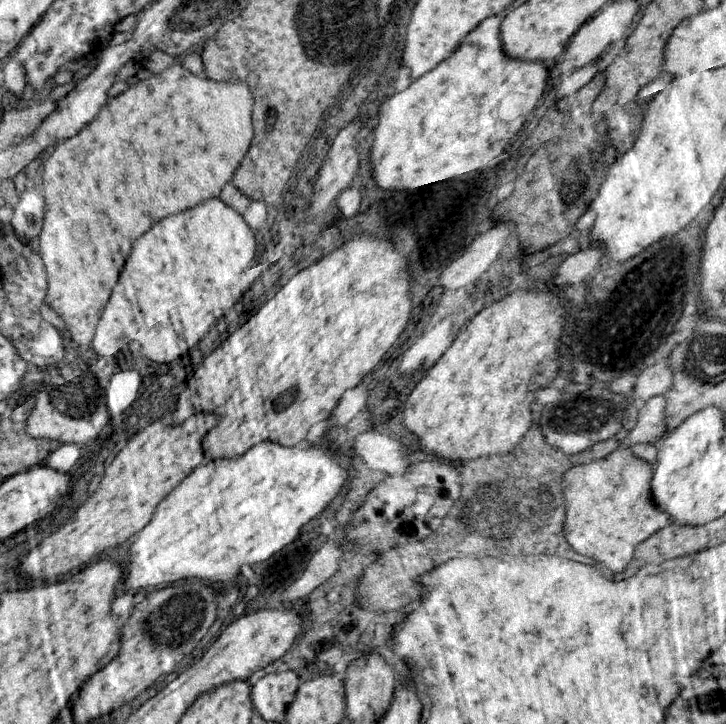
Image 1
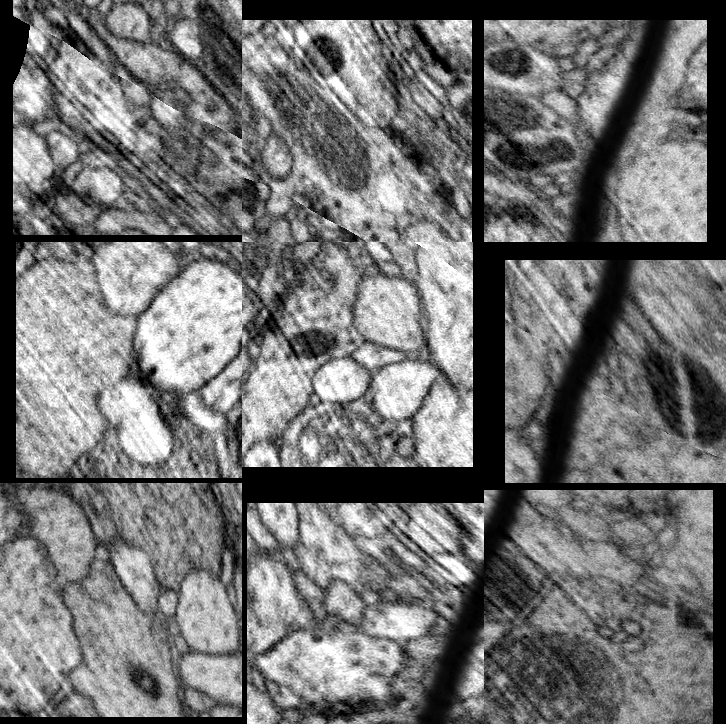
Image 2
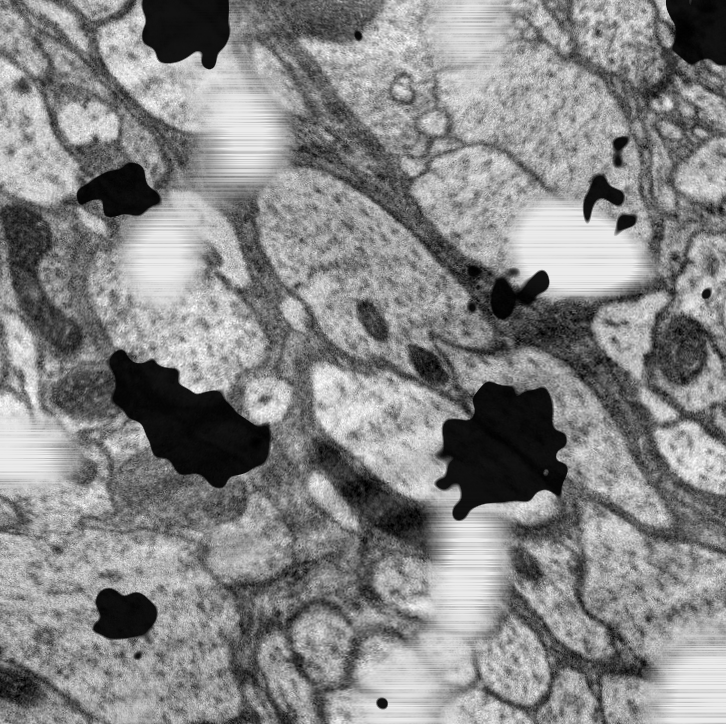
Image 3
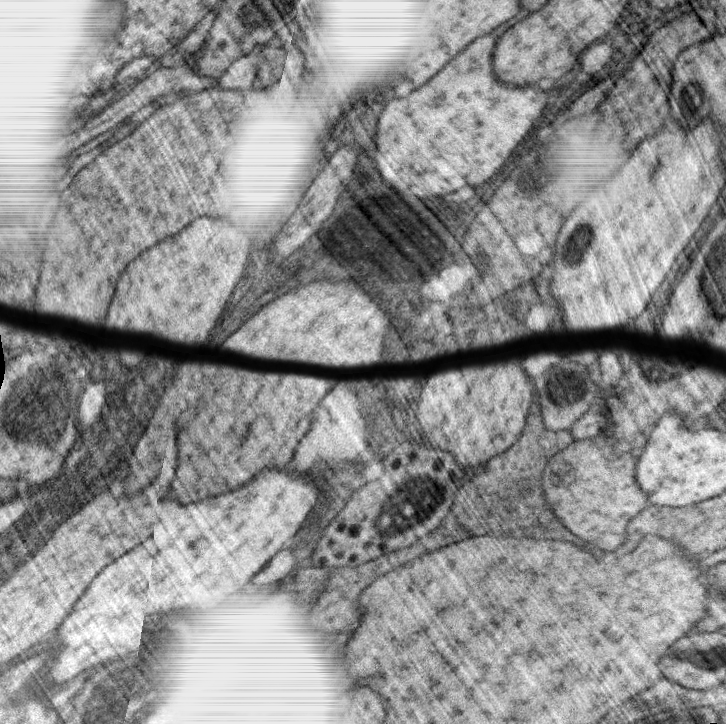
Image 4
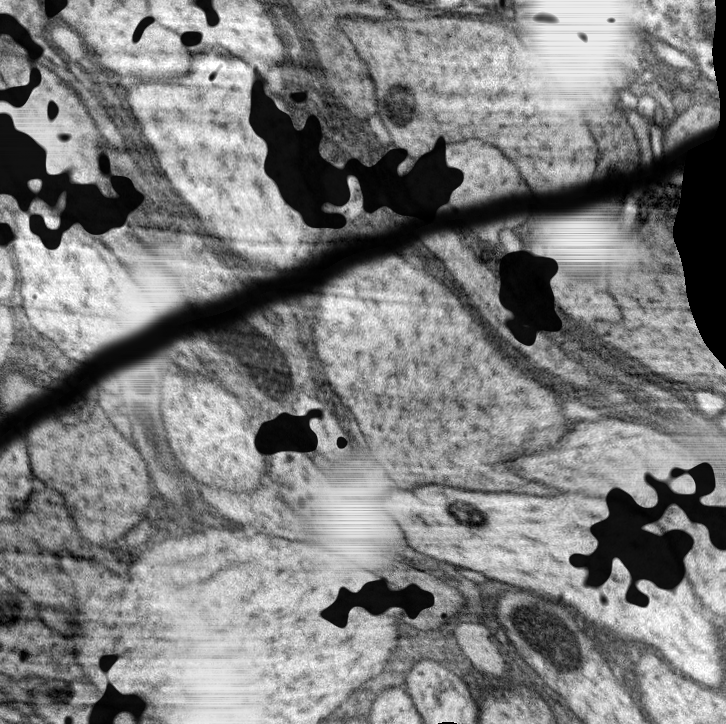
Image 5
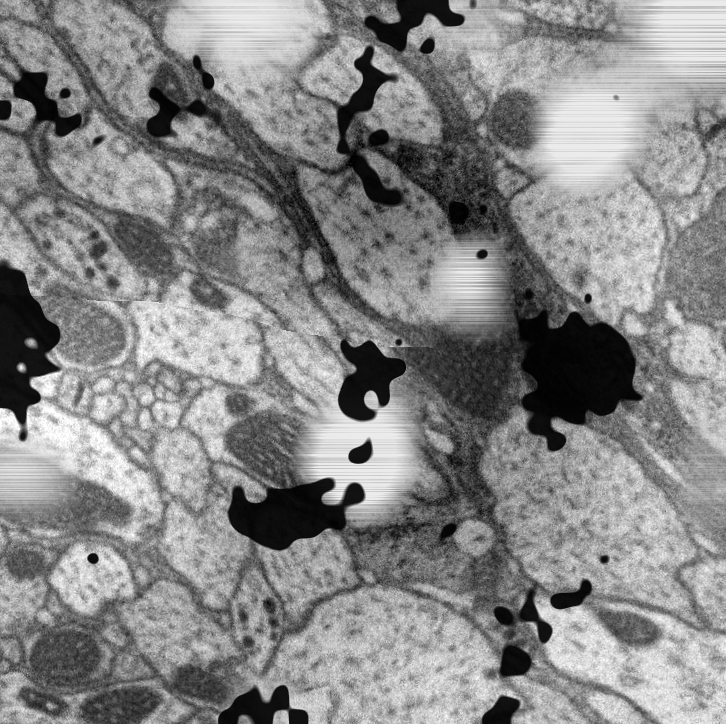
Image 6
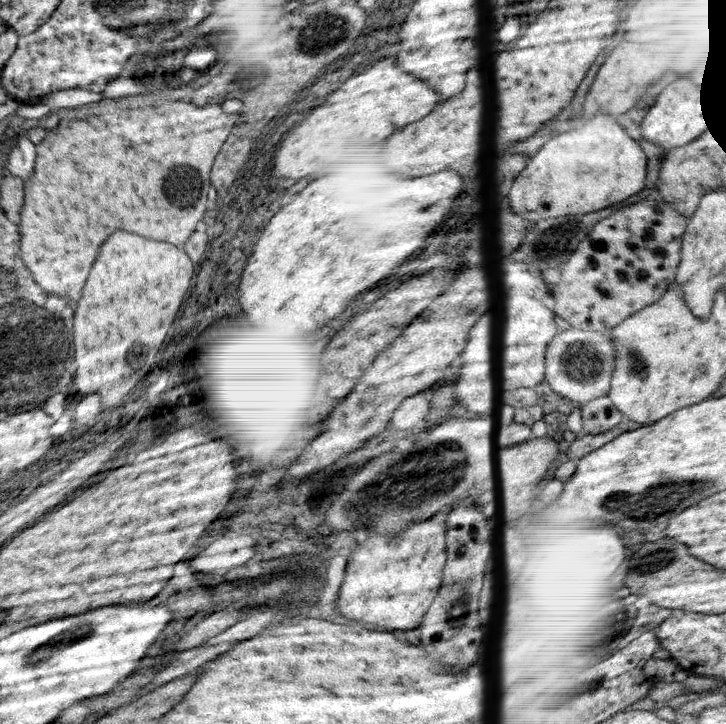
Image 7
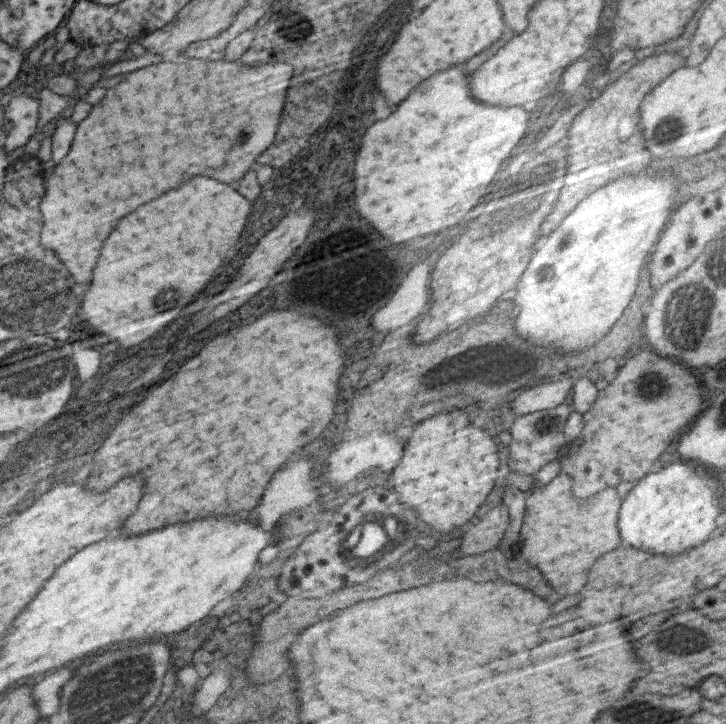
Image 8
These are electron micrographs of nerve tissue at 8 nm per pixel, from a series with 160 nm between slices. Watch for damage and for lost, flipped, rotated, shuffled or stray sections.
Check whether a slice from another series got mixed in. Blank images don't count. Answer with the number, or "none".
2

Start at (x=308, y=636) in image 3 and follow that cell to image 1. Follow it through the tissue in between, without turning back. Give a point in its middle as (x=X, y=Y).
(x=370, y=684)

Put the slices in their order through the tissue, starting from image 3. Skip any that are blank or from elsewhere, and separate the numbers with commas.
3, 1, 4, 8, 5, 7, 6

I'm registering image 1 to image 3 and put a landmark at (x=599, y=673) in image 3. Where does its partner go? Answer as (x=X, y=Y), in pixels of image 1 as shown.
(x=122, y=698)

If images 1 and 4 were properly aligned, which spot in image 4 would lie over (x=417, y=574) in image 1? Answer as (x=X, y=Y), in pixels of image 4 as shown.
(x=415, y=565)

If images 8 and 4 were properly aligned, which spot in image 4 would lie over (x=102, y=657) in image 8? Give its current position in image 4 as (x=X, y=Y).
(x=97, y=694)

